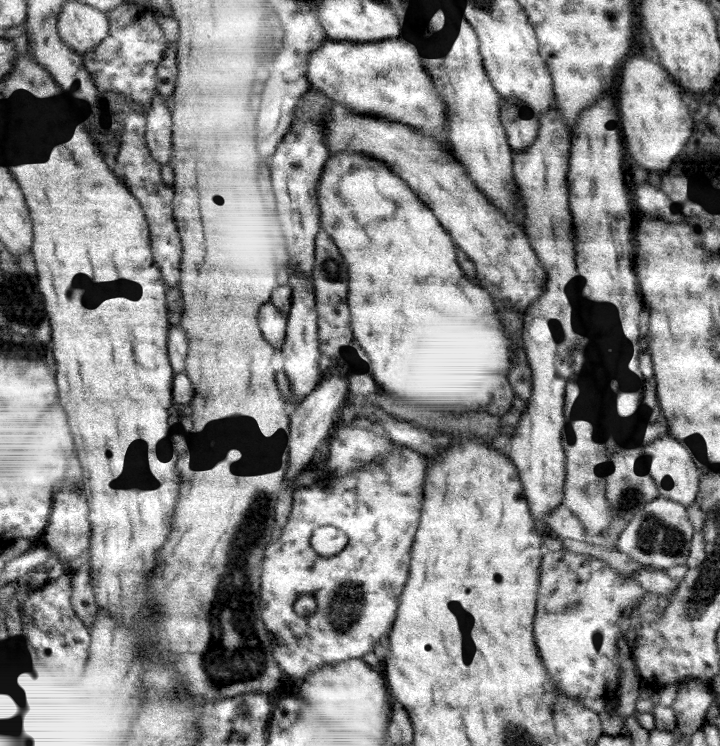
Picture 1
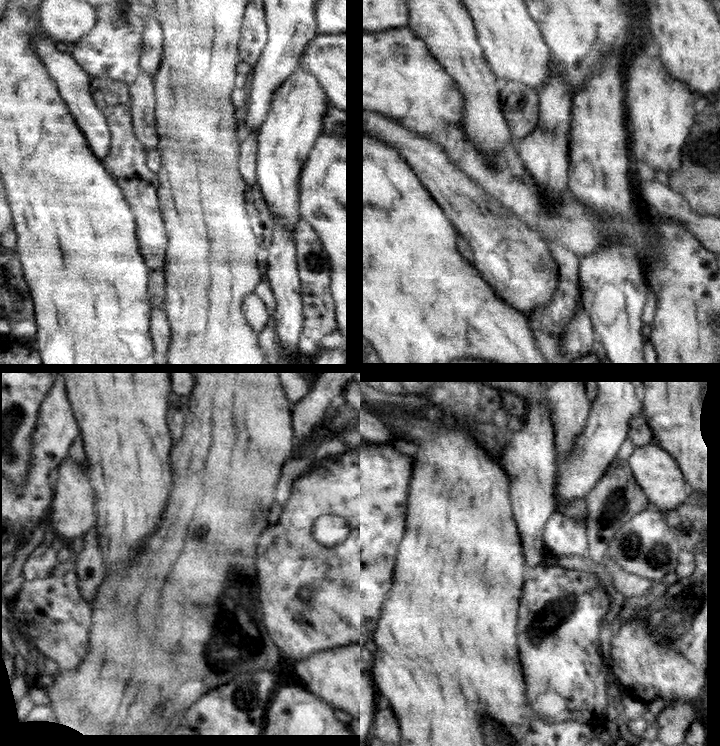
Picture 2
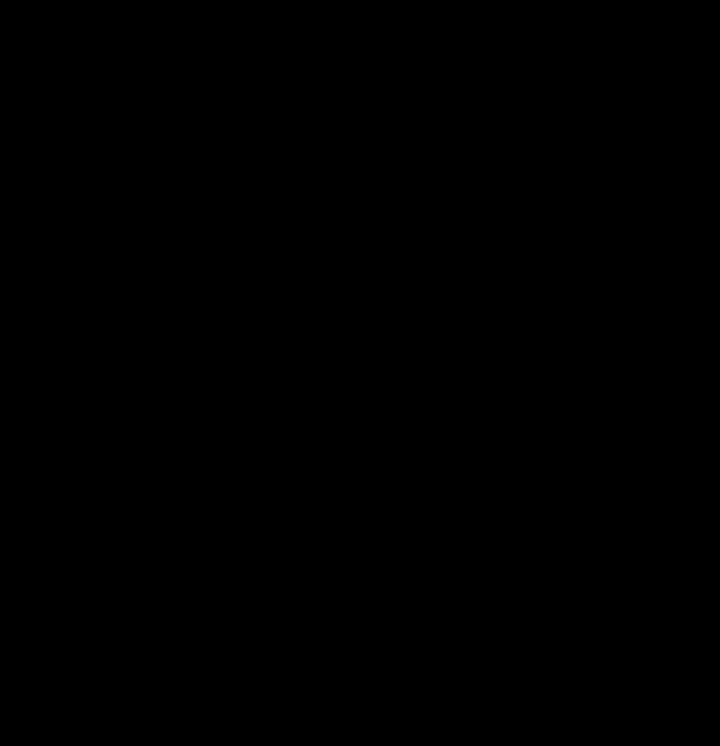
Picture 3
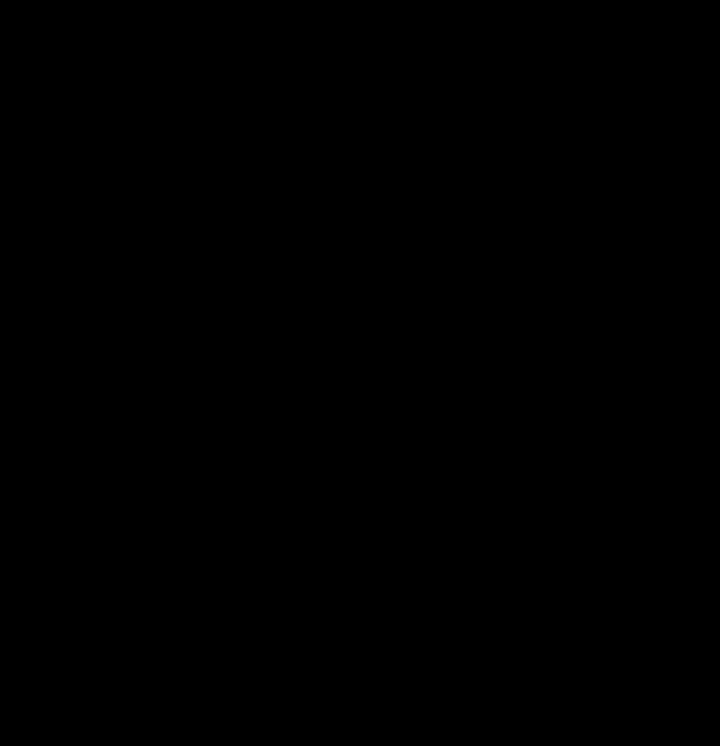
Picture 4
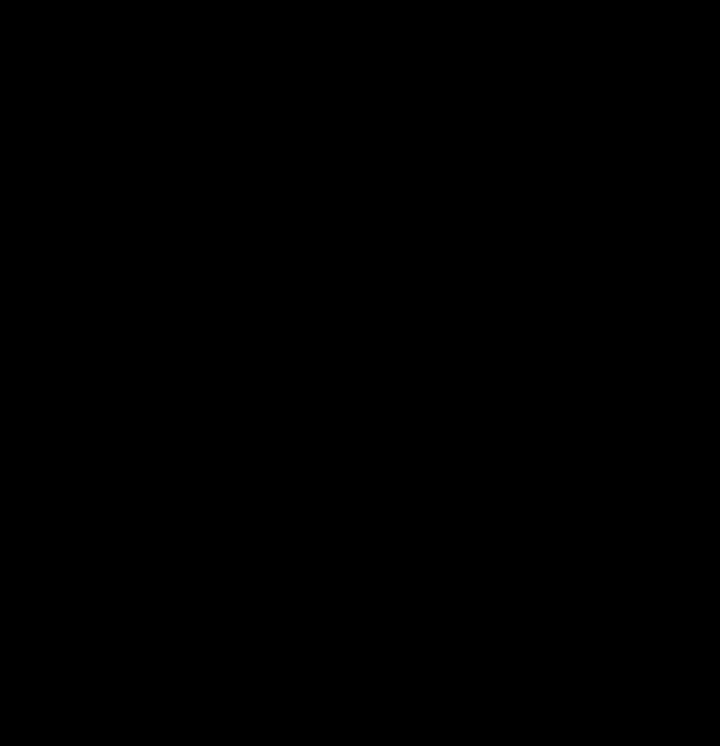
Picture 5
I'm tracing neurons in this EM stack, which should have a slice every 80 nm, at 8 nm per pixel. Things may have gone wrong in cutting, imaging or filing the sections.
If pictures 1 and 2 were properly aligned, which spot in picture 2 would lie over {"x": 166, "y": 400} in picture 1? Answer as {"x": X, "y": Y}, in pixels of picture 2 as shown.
{"x": 167, "y": 388}

